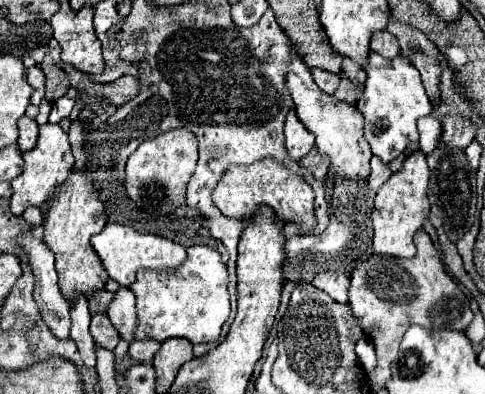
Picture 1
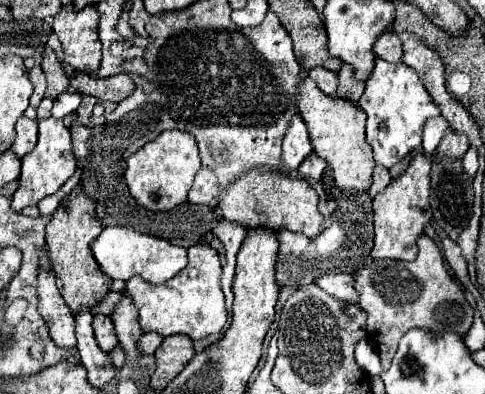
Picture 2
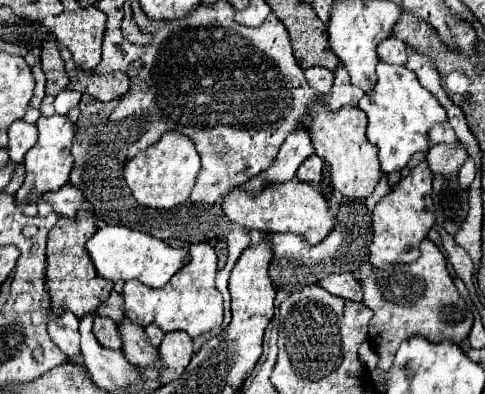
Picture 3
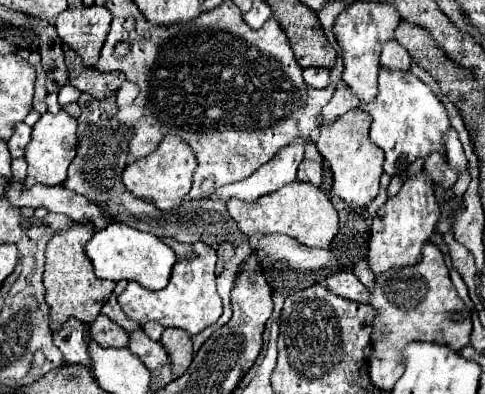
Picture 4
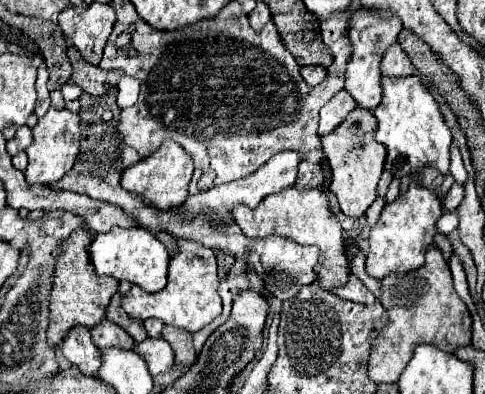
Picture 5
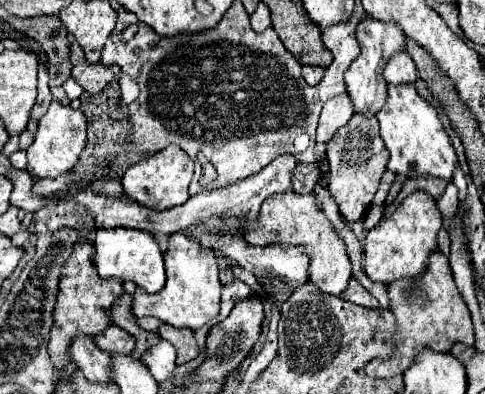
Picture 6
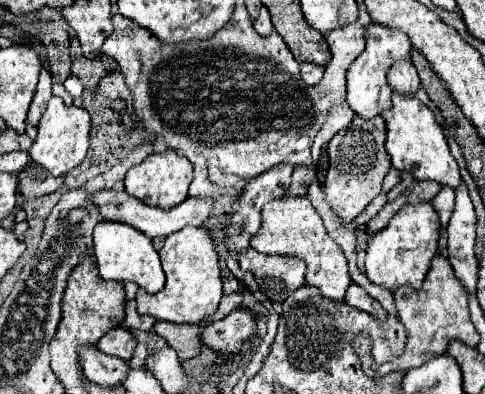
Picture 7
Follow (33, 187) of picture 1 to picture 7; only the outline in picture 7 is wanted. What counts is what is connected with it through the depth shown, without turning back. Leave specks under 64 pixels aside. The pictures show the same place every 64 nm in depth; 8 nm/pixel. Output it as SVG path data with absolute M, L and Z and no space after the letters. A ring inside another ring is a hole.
M52 96L38 124L38 138L30 148L30 158L36 164L44 166L54 176L64 176L66 172L82 164L88 152L88 146L90 146L90 114L84 108L66 106L62 98Z

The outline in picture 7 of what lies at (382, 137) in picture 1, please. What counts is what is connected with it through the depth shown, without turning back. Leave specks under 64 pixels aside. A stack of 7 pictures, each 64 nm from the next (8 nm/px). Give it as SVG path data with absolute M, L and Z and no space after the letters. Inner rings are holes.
M398 92L392 94L392 102L394 106L382 112L388 128L386 150L392 156L392 166L400 172L410 172L418 180L434 180L442 186L450 186L456 190L462 180L458 164L450 154L444 132L436 122L432 110L424 106L416 96L400 96Z

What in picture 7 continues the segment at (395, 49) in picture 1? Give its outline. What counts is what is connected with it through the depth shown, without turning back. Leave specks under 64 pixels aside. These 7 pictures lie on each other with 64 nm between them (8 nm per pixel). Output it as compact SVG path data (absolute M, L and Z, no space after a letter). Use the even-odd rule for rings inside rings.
M404 60L398 62L394 68L390 68L388 84L392 86L394 92L400 92L404 96L414 96L420 86L420 78L414 64L410 60Z

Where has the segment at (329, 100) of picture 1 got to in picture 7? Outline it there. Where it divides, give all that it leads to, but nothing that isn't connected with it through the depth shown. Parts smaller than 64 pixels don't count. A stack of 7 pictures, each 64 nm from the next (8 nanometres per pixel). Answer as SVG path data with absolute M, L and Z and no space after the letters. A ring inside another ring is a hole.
M354 116L352 124L340 130L328 142L330 168L322 184L322 190L326 202L330 204L332 212L342 224L352 224L354 218L362 212L362 208L366 208L382 192L382 180L392 166L384 142L386 142L386 122L382 116L376 116L372 120Z

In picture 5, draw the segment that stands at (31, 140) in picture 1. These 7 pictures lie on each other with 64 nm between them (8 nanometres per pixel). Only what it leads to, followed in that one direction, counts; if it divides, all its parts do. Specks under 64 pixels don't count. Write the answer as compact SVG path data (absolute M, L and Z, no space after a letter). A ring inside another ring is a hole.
M22 126L18 132L16 132L16 136L12 138L12 140L8 140L8 154L10 156L14 156L16 152L20 152L20 150L24 150L28 144L32 142L32 130L28 128L28 126Z

